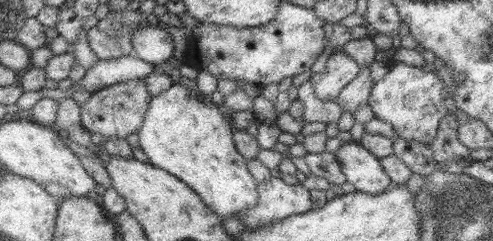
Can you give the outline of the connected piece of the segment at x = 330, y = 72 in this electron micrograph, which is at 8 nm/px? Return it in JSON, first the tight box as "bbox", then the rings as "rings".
{"bbox":[310,52,361,101],"rings":[[[334,52],[329,56],[325,68],[319,73],[312,73],[310,82],[314,92],[321,100],[335,101],[342,88],[345,88],[361,72],[361,67],[355,58],[345,53]]]}

